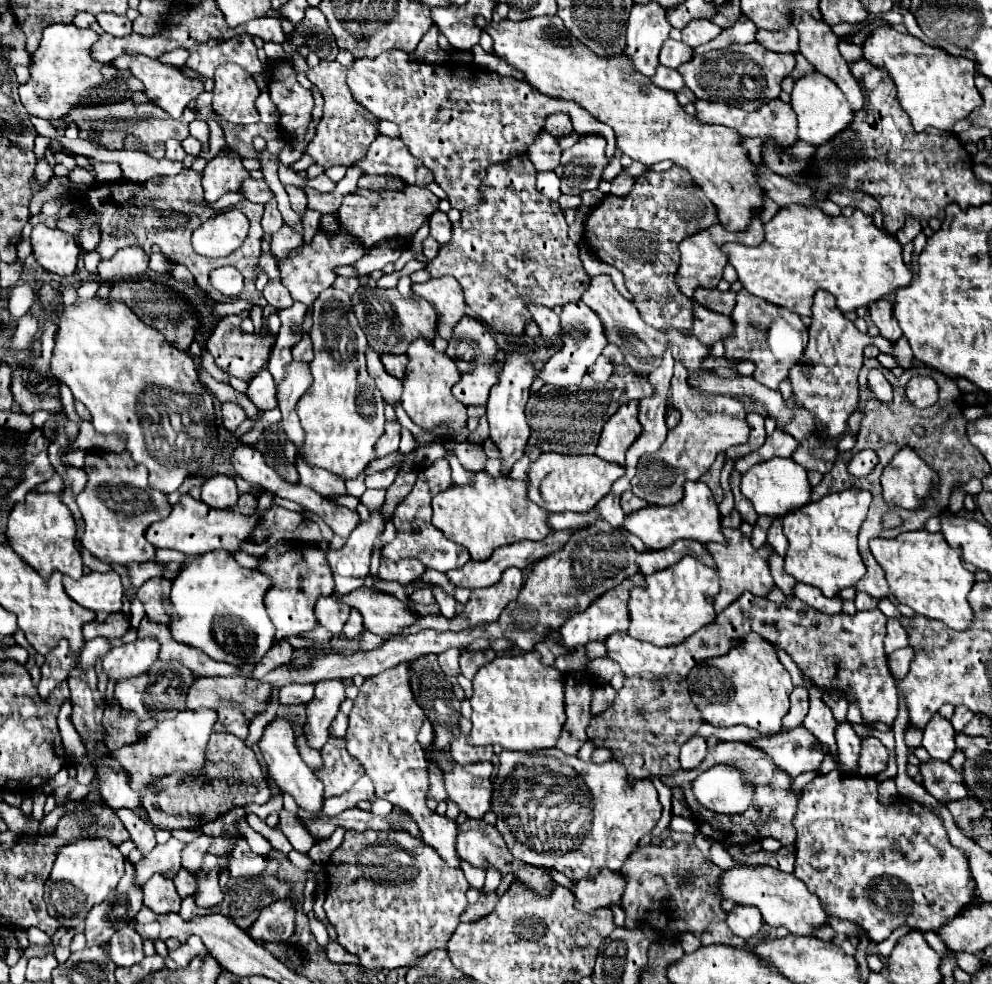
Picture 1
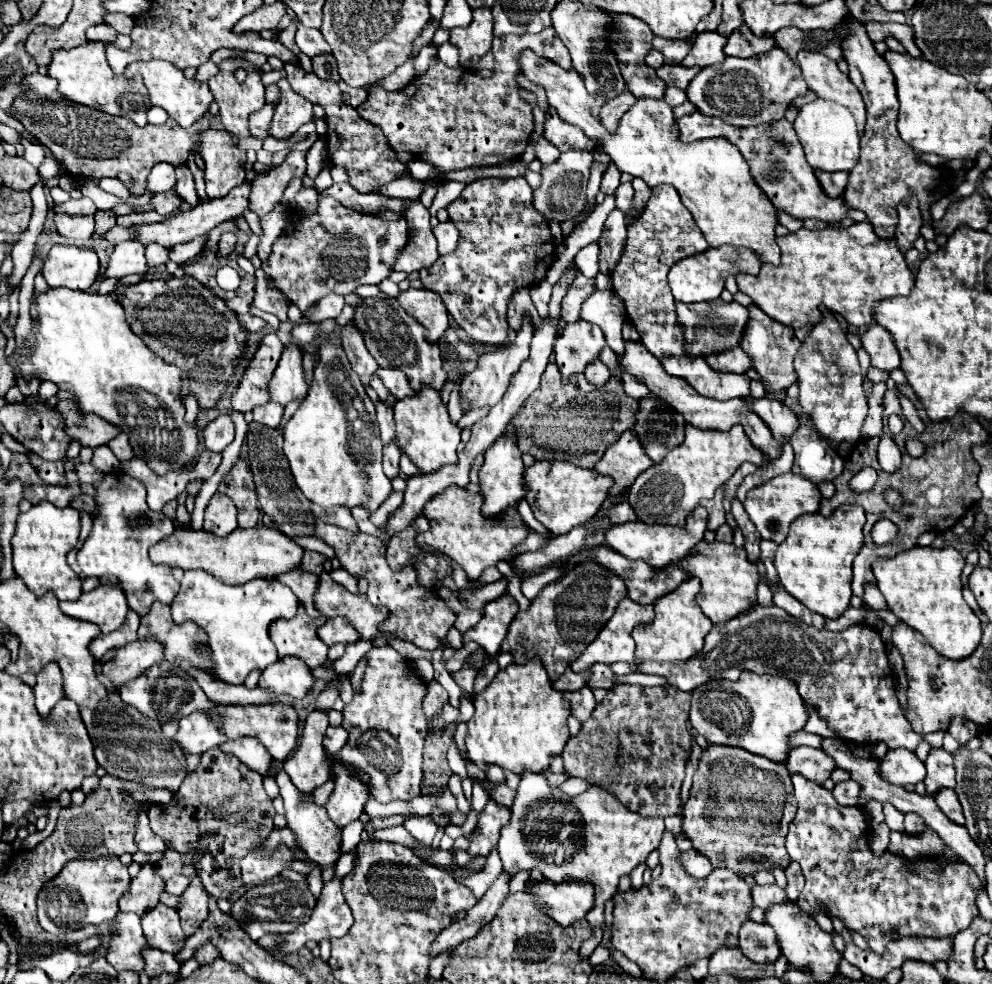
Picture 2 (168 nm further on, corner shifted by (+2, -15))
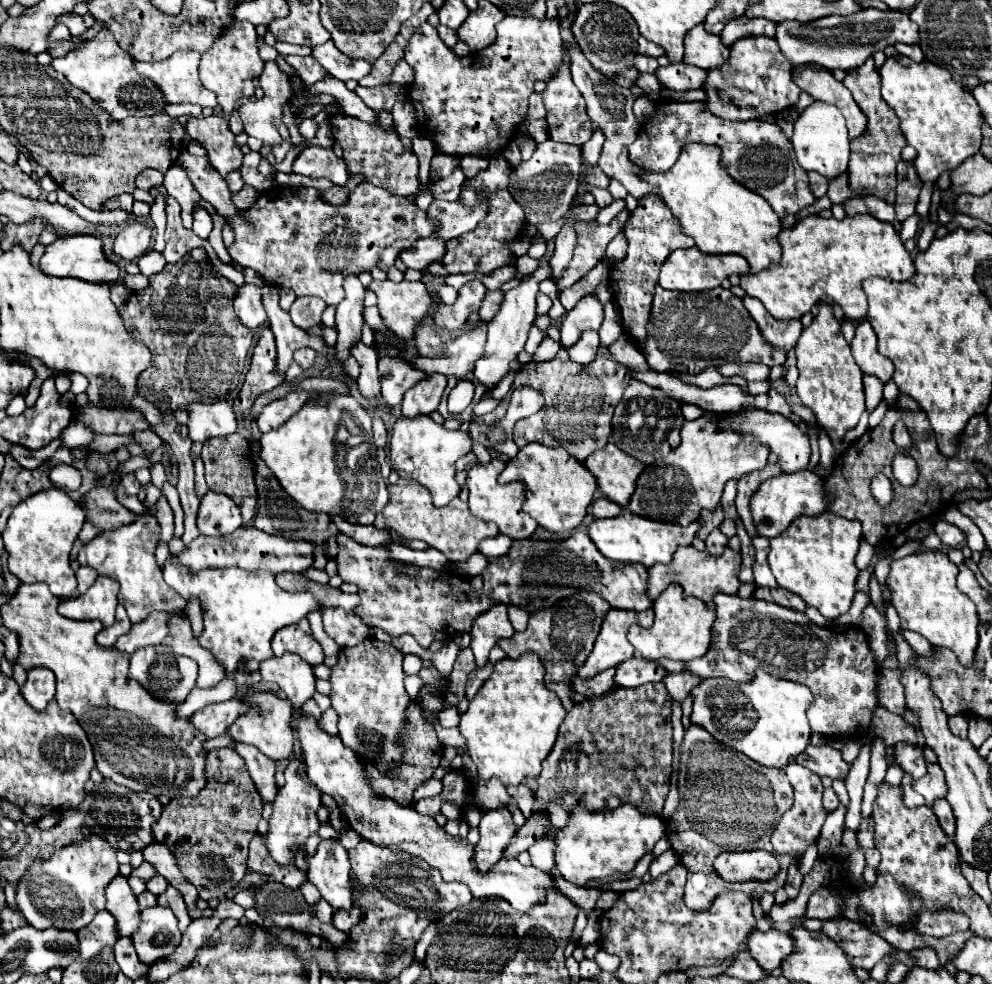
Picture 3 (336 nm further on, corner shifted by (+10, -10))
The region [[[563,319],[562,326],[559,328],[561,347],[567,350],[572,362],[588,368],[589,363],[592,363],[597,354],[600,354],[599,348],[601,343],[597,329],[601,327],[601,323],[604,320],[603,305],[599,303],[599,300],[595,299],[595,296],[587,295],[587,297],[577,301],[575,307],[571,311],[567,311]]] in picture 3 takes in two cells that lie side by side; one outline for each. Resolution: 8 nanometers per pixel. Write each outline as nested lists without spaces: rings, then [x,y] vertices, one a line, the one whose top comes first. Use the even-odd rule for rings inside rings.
[[[593,295],[577,301],[571,311],[567,311],[560,326],[560,345],[568,350],[580,340],[586,330],[597,330],[604,320],[603,305]]]
[[[586,330],[580,336],[580,340],[567,350],[570,360],[588,368],[589,363],[594,361],[597,354],[600,354],[600,340],[597,330]]]

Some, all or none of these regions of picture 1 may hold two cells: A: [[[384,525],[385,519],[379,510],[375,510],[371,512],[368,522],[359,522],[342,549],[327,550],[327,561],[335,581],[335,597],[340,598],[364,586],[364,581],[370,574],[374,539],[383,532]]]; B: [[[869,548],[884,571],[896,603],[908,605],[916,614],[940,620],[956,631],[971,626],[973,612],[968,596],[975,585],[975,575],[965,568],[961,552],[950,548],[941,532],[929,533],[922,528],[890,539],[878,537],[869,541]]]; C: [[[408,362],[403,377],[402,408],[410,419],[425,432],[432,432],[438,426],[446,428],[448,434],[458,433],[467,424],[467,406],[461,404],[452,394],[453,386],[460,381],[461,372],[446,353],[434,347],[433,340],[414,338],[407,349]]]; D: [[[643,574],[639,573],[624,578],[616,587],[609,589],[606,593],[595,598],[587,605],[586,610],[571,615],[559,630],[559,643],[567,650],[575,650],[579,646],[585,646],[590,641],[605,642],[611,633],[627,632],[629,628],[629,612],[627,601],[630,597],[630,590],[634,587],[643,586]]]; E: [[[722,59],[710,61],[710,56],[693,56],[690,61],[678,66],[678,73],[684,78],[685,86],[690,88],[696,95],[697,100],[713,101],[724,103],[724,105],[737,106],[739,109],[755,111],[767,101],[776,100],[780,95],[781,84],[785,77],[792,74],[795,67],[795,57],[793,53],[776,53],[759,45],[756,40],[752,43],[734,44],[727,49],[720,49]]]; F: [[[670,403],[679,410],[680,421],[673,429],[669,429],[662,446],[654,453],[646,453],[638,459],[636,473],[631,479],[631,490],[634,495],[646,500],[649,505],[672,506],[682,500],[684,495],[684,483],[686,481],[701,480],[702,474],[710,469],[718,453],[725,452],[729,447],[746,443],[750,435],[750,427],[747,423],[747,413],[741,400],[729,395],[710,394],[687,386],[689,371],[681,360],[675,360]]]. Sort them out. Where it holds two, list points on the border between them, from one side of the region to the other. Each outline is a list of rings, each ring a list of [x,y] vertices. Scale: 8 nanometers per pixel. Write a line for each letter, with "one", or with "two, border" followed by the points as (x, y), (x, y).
A: one
B: one
C: one
D: one
E: one
F: one

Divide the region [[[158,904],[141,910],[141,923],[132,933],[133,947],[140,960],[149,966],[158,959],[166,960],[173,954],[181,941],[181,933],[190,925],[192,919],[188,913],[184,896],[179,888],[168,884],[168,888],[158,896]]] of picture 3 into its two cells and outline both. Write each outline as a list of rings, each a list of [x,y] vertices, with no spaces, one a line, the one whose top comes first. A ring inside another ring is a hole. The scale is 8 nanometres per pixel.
[[[168,884],[168,888],[158,896],[157,901],[158,905],[161,907],[173,911],[173,915],[176,916],[179,930],[184,932],[184,930],[190,925],[192,919],[188,913],[189,909],[187,909],[184,896],[180,893],[179,888]]]
[[[156,904],[156,906],[141,910],[141,923],[136,931],[132,933],[131,938],[133,947],[135,947],[137,955],[140,956],[141,962],[150,966],[156,960],[166,960],[173,954],[175,947],[181,941],[181,933],[173,911]]]

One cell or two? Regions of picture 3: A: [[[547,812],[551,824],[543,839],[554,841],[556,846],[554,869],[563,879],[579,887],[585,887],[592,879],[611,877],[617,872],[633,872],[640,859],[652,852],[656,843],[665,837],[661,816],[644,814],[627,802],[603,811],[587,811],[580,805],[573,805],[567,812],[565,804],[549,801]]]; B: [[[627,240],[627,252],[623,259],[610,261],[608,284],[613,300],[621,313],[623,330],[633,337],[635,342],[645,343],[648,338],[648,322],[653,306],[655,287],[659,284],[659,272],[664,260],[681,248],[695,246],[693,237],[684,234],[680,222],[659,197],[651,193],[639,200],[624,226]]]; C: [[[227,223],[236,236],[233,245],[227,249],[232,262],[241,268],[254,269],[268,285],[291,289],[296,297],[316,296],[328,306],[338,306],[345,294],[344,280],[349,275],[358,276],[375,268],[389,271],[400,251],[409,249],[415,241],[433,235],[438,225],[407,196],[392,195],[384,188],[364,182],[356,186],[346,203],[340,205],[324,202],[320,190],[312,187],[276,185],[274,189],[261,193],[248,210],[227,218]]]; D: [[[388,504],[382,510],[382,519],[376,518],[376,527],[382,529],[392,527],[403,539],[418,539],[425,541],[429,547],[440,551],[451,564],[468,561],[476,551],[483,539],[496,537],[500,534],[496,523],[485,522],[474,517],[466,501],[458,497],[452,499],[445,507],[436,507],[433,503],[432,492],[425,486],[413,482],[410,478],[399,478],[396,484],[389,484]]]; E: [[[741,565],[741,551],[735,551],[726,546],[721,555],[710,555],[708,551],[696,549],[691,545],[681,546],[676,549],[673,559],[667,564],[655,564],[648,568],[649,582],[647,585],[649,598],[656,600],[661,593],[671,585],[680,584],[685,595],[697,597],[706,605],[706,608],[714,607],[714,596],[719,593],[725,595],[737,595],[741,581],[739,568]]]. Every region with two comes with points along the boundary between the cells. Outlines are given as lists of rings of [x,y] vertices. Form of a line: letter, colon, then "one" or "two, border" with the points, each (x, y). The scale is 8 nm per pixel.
A: two, border (569, 812), (566, 824), (563, 827), (551, 824)
B: one
C: one
D: one
E: one

